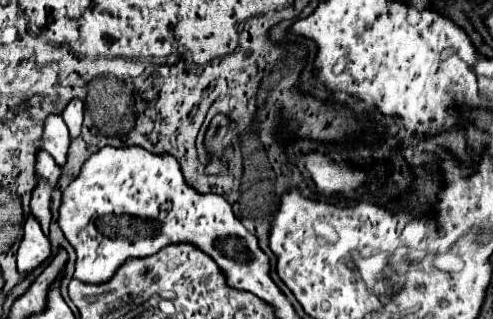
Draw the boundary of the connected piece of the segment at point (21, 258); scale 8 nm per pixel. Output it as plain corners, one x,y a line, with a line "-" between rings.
27,215
23,225
23,239
17,249
17,269
21,275
33,271
37,265
41,265
51,255
49,239
41,231
39,221
35,221
33,215

